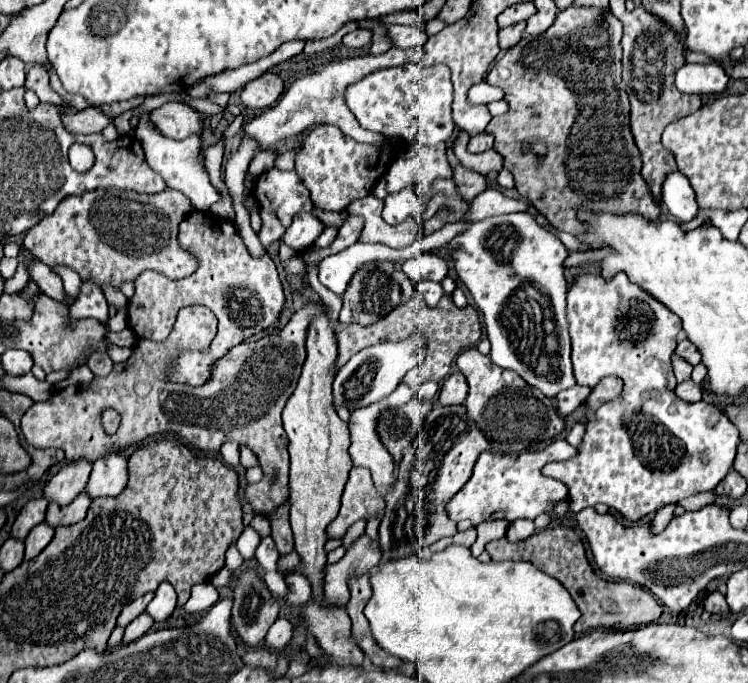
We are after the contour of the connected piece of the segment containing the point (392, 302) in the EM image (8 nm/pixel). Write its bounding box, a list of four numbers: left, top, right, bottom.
[339,263,401,325]

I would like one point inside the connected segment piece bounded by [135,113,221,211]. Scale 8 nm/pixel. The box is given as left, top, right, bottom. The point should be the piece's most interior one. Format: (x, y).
(176, 161)

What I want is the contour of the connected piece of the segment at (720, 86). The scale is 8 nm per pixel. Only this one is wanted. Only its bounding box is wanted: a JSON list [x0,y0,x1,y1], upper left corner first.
[675,63,729,95]

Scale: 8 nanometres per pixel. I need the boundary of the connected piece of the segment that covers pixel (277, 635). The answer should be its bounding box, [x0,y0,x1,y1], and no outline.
[265,617,293,651]

